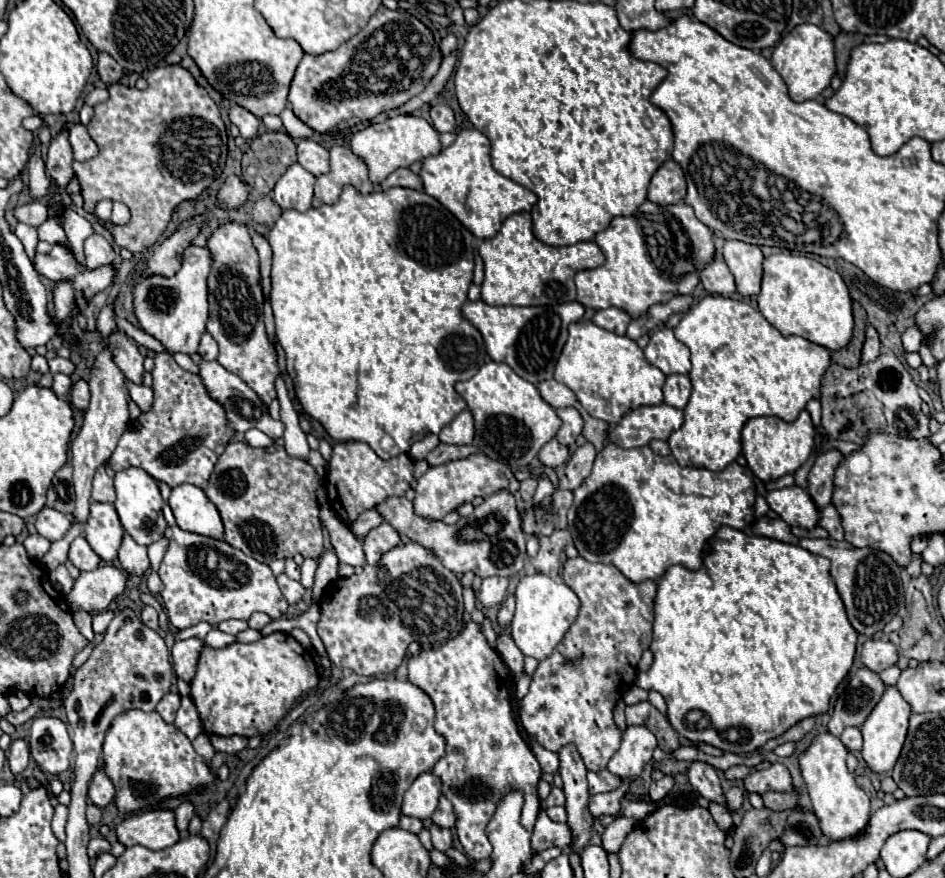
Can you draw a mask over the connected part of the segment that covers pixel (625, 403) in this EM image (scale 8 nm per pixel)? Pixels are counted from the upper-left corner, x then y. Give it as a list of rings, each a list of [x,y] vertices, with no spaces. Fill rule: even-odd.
[[[576,322],[568,332],[570,336],[556,362],[554,378],[576,394],[578,402],[590,416],[614,426],[622,416],[640,406],[656,406],[664,402],[662,388],[666,376],[644,358],[644,352],[634,340],[598,328],[592,322]]]

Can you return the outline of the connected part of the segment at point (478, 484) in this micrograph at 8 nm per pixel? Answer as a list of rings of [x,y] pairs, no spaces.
[[[482,452],[478,456],[468,456],[462,460],[440,464],[440,466],[430,466],[426,470],[426,474],[418,480],[416,498],[414,498],[414,512],[422,518],[442,520],[448,512],[456,510],[464,502],[472,502],[476,496],[486,498],[486,496],[494,494],[496,490],[508,488],[508,482],[512,476],[514,474],[506,464],[492,460]]]

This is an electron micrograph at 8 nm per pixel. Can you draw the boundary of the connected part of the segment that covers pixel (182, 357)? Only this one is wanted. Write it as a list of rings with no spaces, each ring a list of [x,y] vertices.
[[[174,353],[172,354],[172,356],[176,361],[176,363],[181,368],[183,368],[186,371],[198,374],[198,371],[199,371],[198,366],[194,364],[194,362],[192,361],[189,355],[183,354],[183,353]]]

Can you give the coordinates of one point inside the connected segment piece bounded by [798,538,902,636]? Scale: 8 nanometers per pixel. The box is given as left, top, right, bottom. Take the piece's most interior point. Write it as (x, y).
(868, 580)

